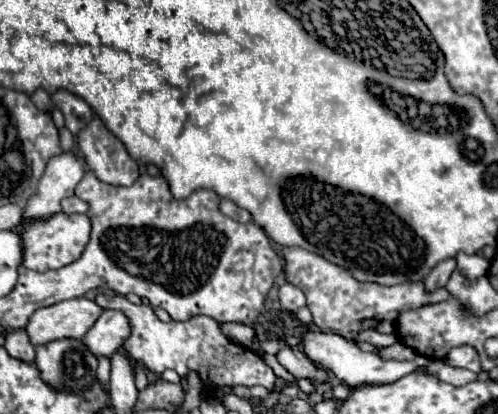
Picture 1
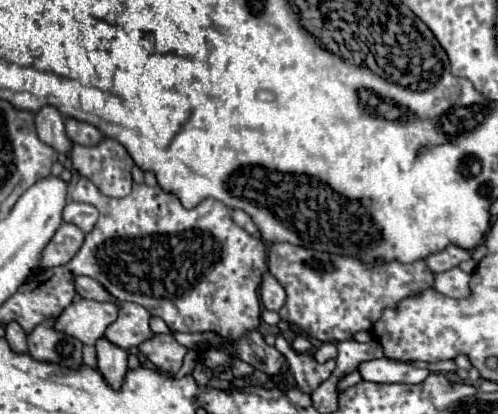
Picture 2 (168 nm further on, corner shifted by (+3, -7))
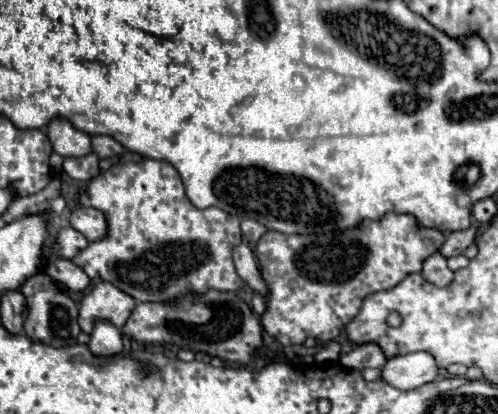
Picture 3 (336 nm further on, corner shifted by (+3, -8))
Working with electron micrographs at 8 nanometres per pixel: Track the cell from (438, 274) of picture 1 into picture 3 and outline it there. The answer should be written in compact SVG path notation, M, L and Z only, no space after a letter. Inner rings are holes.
M470 226L468 230L462 232L450 232L446 236L446 242L442 244L442 248L438 250L444 258L452 258L458 254L464 254L464 250L474 244L474 236L476 236L476 226Z

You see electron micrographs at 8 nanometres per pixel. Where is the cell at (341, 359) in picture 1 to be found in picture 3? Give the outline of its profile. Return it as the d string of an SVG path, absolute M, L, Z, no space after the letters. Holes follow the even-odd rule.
M428 352L390 358L382 368L382 380L398 390L412 390L438 378L438 366Z

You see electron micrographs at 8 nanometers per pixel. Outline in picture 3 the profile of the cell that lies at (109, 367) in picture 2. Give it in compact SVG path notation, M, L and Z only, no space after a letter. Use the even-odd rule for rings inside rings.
M96 322L90 334L90 352L94 356L114 356L122 352L122 336L120 330L110 322Z

